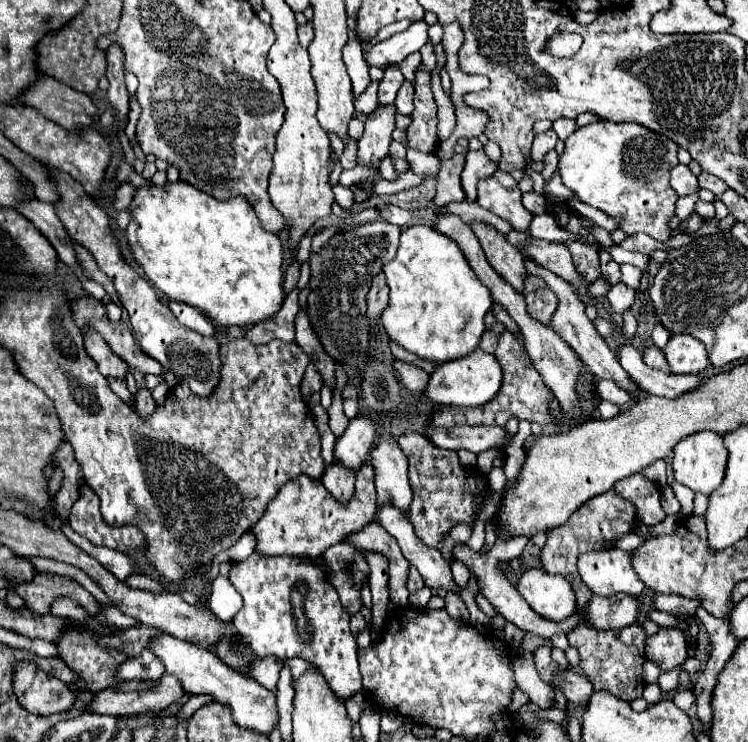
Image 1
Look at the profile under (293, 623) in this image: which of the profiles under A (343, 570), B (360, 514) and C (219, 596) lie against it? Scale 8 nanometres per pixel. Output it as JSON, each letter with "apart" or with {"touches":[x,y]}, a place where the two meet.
{"A":{"touches":[340,599]},"B":{"touches":[282,555]},"C":{"touches":[240,596]}}

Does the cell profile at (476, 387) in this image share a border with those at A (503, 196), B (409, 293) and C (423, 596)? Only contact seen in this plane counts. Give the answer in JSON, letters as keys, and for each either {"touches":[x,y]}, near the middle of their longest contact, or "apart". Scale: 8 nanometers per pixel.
{"A":"apart","B":{"touches":[458,357]},"C":"apart"}

